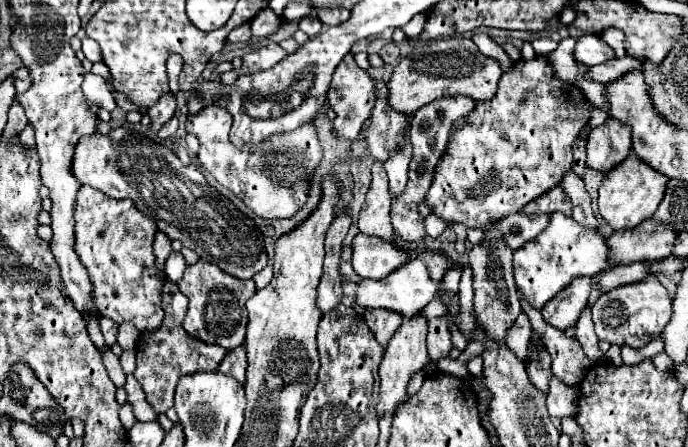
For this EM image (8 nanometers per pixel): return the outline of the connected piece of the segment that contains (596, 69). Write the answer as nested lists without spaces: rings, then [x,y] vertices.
[[[625,56],[625,58],[619,58],[619,60],[609,60],[609,62],[599,64],[599,66],[591,66],[589,68],[589,78],[609,84],[609,82],[621,78],[623,74],[633,72],[633,70],[641,70],[641,68],[643,68],[643,64],[639,60],[633,60],[631,56]]]

